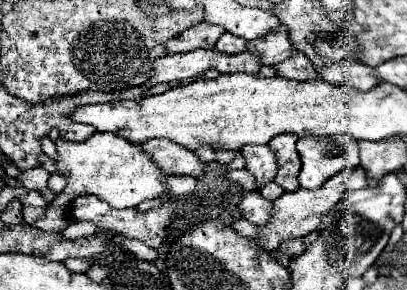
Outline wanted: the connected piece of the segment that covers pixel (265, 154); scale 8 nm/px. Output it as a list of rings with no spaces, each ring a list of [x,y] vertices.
[[[245,145],[241,155],[247,161],[247,171],[257,179],[257,185],[263,187],[277,175],[277,157],[269,145]]]

